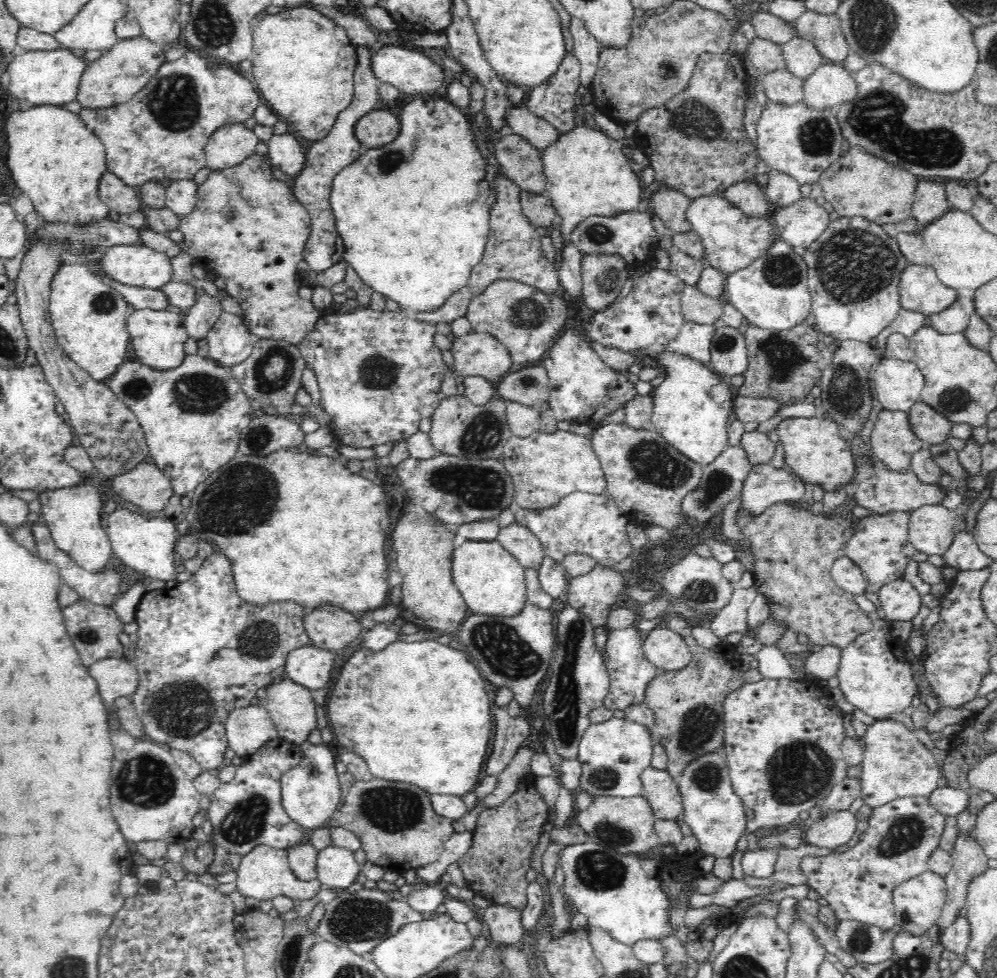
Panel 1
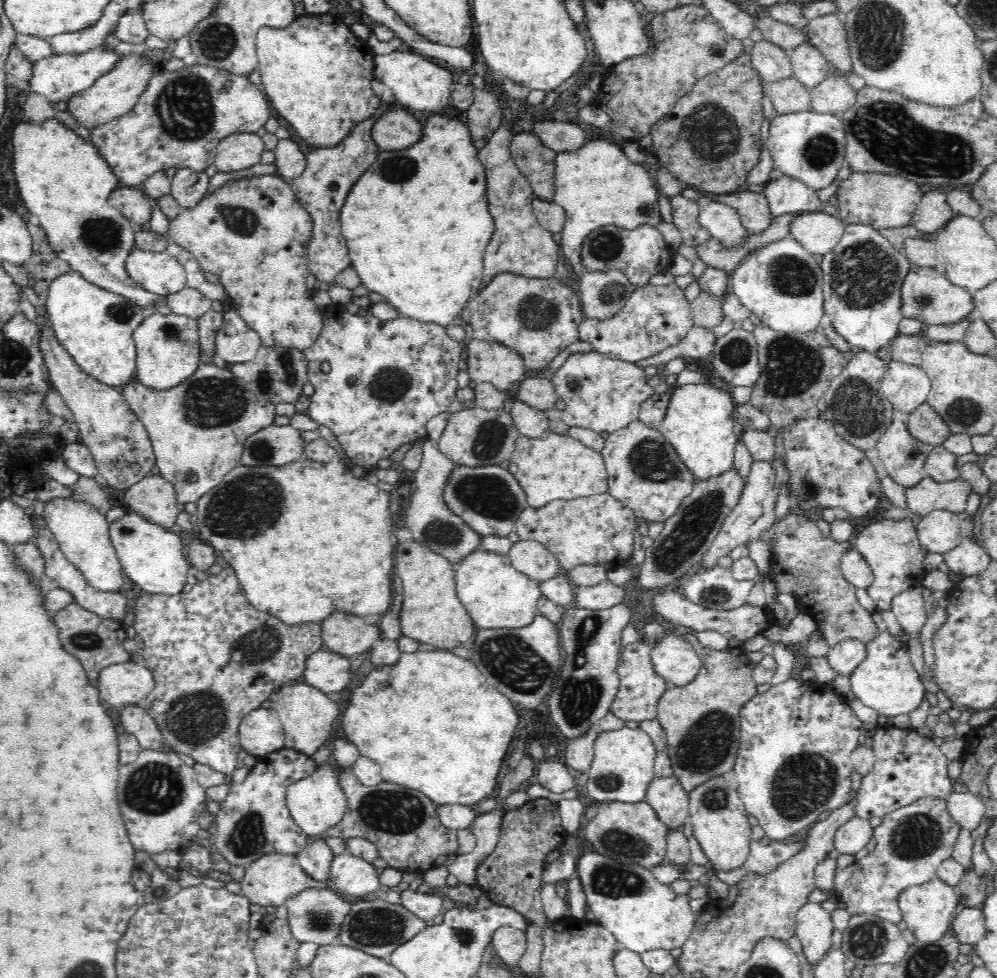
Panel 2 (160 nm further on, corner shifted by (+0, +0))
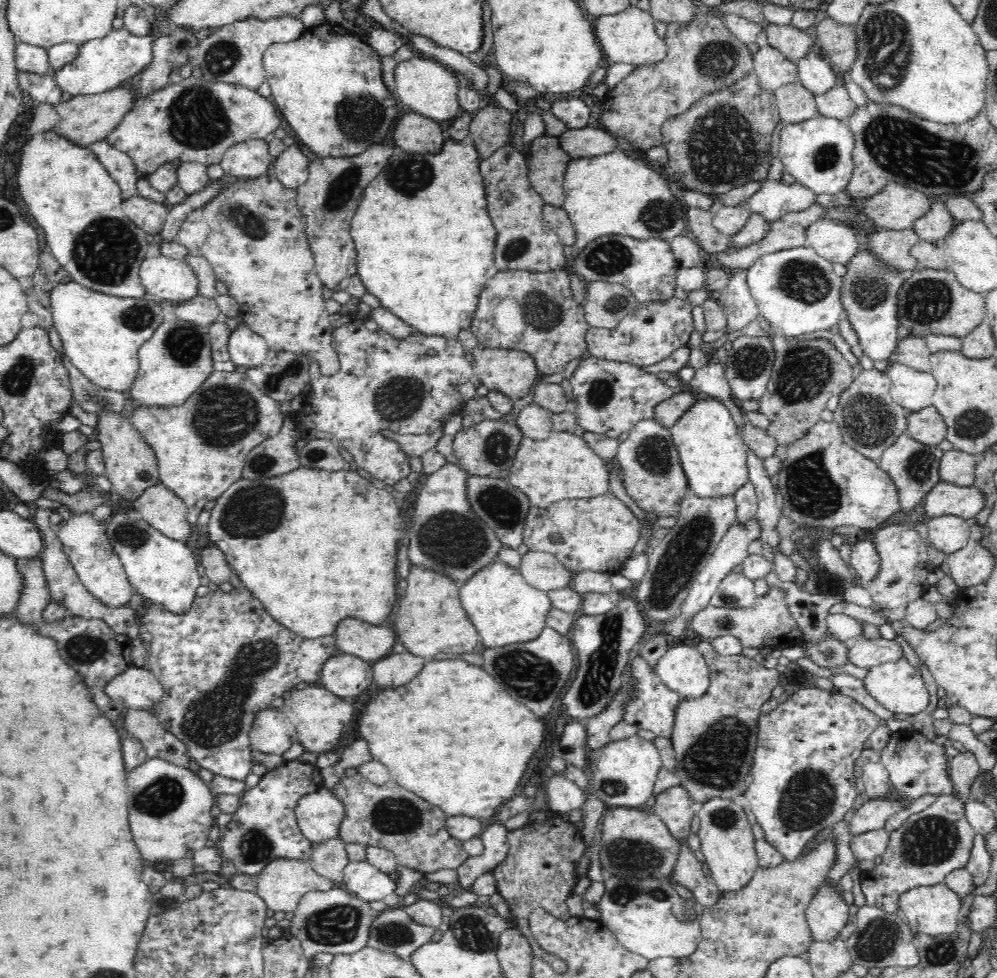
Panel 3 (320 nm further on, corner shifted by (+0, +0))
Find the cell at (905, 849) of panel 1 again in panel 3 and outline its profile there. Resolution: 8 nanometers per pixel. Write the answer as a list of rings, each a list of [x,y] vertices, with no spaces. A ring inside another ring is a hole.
[[[940,795],[934,804],[914,812],[906,822],[892,830],[880,862],[863,870],[859,878],[864,902],[888,914],[900,913],[899,896],[915,886],[932,886],[945,882],[948,871],[964,867],[976,832],[964,817],[963,802],[952,795]]]

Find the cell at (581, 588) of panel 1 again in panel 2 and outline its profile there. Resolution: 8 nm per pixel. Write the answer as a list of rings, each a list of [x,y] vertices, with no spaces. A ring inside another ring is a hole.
[[[612,580],[593,585],[574,586],[574,607],[586,610],[607,610],[624,602],[625,591]]]

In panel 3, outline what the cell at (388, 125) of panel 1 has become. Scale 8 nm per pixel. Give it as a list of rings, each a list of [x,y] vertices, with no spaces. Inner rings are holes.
[[[417,113],[402,114],[389,138],[404,152],[435,153],[444,143],[441,124]]]

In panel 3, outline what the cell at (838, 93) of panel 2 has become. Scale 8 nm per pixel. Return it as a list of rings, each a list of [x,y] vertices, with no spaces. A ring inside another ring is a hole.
[[[840,81],[826,94],[816,95],[815,103],[819,115],[840,121],[846,121],[857,107],[856,103],[850,100],[847,89]]]

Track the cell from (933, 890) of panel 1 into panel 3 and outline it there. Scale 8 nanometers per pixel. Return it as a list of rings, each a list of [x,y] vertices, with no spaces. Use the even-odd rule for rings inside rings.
[[[945,882],[915,886],[899,896],[899,910],[909,928],[938,937],[956,930],[960,914],[959,894]]]

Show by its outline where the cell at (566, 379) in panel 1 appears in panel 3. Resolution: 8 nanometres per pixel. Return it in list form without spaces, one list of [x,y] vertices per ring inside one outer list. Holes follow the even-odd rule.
[[[589,355],[578,362],[576,370],[568,378],[572,388],[570,409],[578,426],[584,430],[604,434],[606,438],[621,438],[636,423],[650,420],[653,406],[676,393],[655,374],[646,372],[627,362],[601,359]]]

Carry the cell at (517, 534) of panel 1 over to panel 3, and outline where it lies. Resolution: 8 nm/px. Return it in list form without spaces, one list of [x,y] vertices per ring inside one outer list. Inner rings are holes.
[[[528,550],[522,554],[518,569],[528,584],[545,593],[570,585],[573,572],[568,571],[554,554]]]

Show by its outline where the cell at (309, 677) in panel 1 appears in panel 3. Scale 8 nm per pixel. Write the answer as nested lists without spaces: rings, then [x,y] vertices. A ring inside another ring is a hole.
[[[338,653],[324,662],[318,681],[326,690],[343,698],[368,690],[373,682],[373,673],[363,659]]]

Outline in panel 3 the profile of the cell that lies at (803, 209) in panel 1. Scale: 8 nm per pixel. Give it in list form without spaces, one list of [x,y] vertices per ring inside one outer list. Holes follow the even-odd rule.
[[[826,218],[811,222],[805,228],[805,242],[806,246],[812,247],[817,252],[818,256],[829,260],[831,263],[840,264],[845,264],[860,244],[857,232],[852,226],[846,222],[826,220]]]

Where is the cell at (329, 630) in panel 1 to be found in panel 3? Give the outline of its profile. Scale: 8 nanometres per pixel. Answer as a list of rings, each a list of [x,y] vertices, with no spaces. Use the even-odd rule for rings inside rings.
[[[343,618],[336,623],[335,646],[339,653],[377,661],[390,652],[397,642],[396,633],[387,625],[373,625],[359,618]]]

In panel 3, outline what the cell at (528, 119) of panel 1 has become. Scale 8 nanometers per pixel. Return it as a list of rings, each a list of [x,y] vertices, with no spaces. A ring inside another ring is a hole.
[[[589,127],[567,129],[557,139],[558,146],[571,158],[589,157],[619,150],[616,137],[602,129]]]

